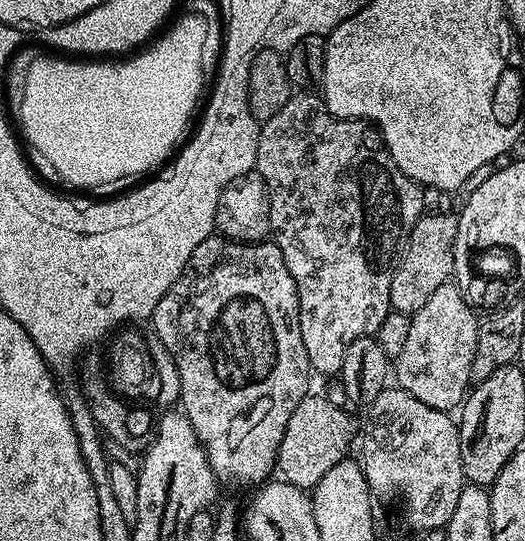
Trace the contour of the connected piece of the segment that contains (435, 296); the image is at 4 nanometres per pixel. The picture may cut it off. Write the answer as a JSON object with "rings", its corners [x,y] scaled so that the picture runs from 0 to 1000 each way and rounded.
{"rings":[[[857,519],[836,527],[836,534],[829,534],[829,542],[821,542],[813,564],[806,564],[806,571],[798,571],[787,580],[783,617],[775,623],[768,652],[752,658],[754,713],[783,726],[783,734],[798,734],[798,741],[806,741],[806,749],[821,749],[829,756],[853,762],[876,754],[895,721],[901,697],[897,675],[905,660],[909,599],[912,595],[910,577],[895,567],[888,540],[878,540],[867,523]]]}

